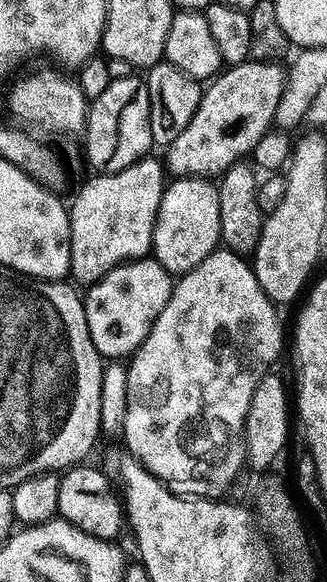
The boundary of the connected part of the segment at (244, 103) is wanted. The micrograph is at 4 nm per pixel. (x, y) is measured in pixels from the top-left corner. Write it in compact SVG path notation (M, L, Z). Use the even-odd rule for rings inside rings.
M249 60L238 66L228 66L207 83L190 124L186 124L186 128L178 132L178 138L166 148L166 170L169 175L211 179L251 155L259 146L273 125L283 91L285 71L271 66L271 61L257 61Z

